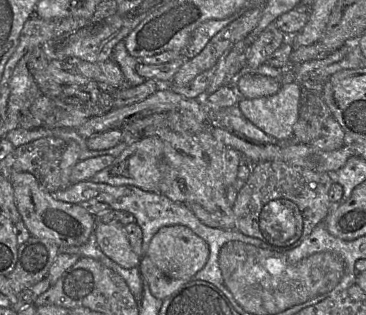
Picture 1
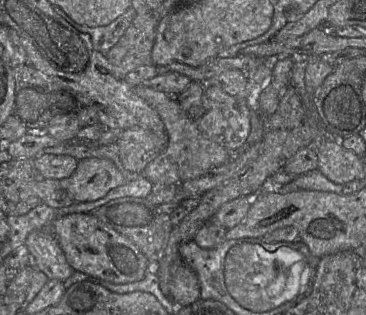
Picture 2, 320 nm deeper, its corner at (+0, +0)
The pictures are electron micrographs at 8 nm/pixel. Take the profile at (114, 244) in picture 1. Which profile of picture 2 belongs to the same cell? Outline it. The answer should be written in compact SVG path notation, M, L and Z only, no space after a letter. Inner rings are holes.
M85 158L78 162L71 176L59 182L75 203L81 203L104 197L110 190L124 185L125 178L111 160Z

